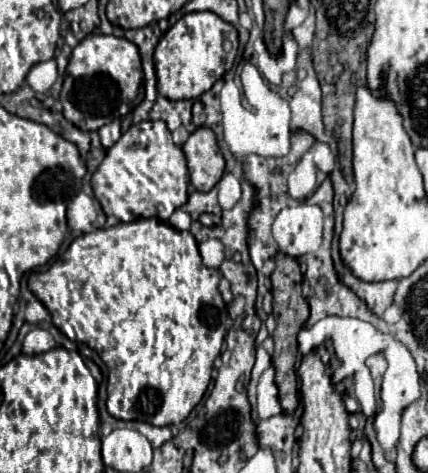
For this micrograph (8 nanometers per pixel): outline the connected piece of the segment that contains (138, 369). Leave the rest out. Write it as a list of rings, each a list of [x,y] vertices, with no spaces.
[[[140,218],[134,222],[118,224],[112,228],[100,228],[96,232],[82,234],[82,236],[74,238],[72,244],[68,246],[68,250],[48,270],[30,274],[28,288],[50,310],[53,324],[62,334],[66,334],[70,340],[86,342],[90,348],[94,348],[100,354],[100,358],[108,366],[106,407],[114,418],[140,420],[140,422],[148,422],[154,426],[168,426],[168,424],[180,424],[190,414],[190,410],[202,400],[202,396],[210,384],[214,358],[220,354],[224,334],[226,334],[226,324],[228,324],[228,310],[226,310],[226,304],[218,292],[218,282],[220,282],[220,272],[216,268],[204,266],[200,252],[198,252],[198,242],[190,232],[176,230],[174,226],[170,226],[158,218]]]

